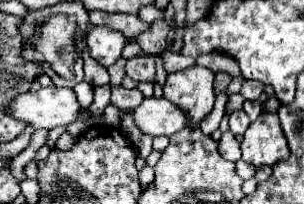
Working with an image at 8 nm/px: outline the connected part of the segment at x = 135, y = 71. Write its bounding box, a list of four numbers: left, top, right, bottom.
[125,57,155,83]

